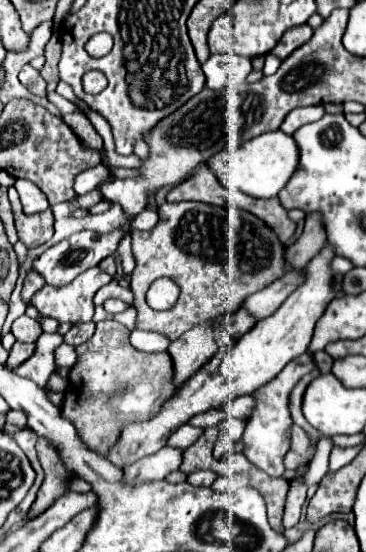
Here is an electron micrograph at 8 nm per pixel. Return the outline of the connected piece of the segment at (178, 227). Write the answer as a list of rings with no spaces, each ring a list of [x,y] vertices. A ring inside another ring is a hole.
[[[164,202],[160,206],[160,222],[156,224],[156,228],[148,232],[132,230],[130,236],[132,254],[136,258],[136,268],[130,278],[130,290],[134,294],[134,308],[138,310],[138,328],[160,332],[170,340],[176,340],[180,334],[184,334],[184,330],[190,330],[192,326],[198,326],[204,320],[233,314],[250,294],[268,286],[270,282],[274,282],[290,270],[290,266],[284,262],[284,246],[280,244],[276,234],[272,234],[272,230],[262,220],[240,208],[226,210],[202,202]],[[162,276],[172,278],[178,284],[180,298],[170,310],[158,312],[148,308],[146,292],[148,284]]]

